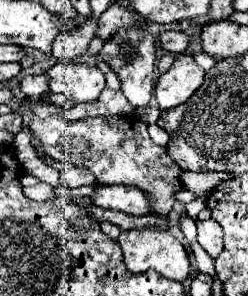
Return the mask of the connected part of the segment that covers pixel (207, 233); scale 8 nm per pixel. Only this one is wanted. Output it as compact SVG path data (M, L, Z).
M214 219L196 221L198 227L198 243L208 251L208 255L218 257L222 251L222 229Z

